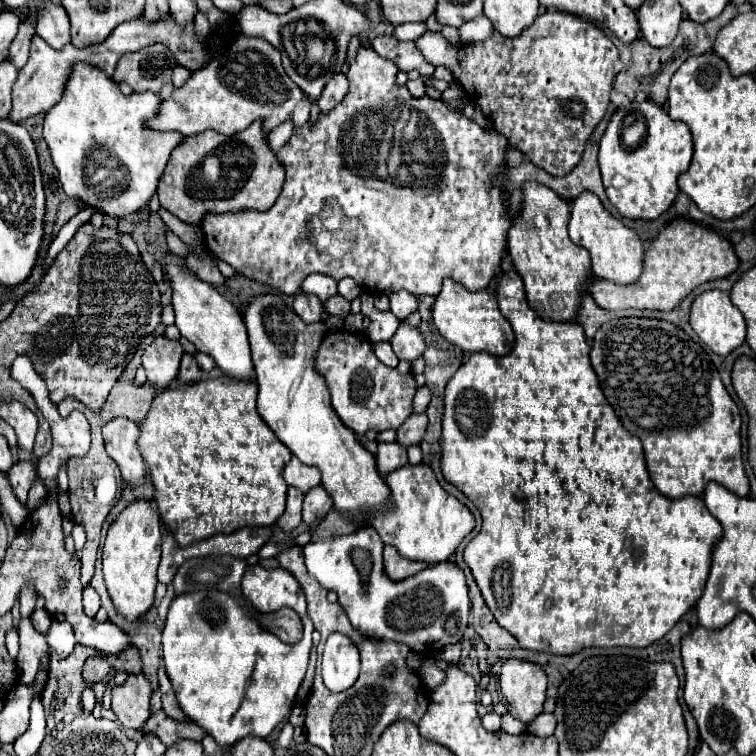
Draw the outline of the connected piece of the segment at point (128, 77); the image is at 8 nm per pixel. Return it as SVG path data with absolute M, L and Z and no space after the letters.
M151 44L139 52L125 54L117 64L113 80L127 82L133 92L151 90L159 94L159 90L171 80L175 68L177 62L173 60L169 48L163 44Z

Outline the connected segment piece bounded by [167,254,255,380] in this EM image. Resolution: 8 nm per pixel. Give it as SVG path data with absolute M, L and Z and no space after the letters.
M169 256L167 274L173 288L173 308L175 308L175 326L179 328L181 336L197 346L199 352L209 354L217 368L233 380L253 380L253 358L251 346L247 340L247 330L241 320L237 308L223 298L211 284L197 280L187 270L181 268L181 256Z

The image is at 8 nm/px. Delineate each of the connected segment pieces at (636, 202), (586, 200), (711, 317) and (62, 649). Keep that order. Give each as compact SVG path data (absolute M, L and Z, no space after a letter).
M645 100L619 108L599 142L599 168L611 204L627 218L661 216L679 192L677 176L689 168L691 154L693 142L687 124L671 120L663 106Z
M585 190L577 200L571 202L571 220L569 220L569 236L577 246L583 246L591 254L591 272L599 278L611 280L615 284L631 284L637 282L641 274L641 262L645 246L635 230L627 228L621 220L611 216L601 200Z
M707 290L699 294L691 304L691 316L689 316L691 328L697 332L697 336L719 356L729 354L737 346L745 342L745 320L737 306L731 304L729 294L723 290Z
M51 620L51 628L47 632L47 642L49 646L53 648L53 652L61 658L67 658L71 652L73 652L73 646L77 644L75 642L75 636L73 636L73 628L67 620L59 622L59 620Z

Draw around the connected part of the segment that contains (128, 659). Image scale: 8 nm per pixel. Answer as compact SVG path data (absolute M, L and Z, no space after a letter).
M129 646L129 650L123 650L119 656L113 658L113 668L117 672L127 672L127 674L135 674L141 672L143 664L141 664L141 654L137 652L137 648Z

